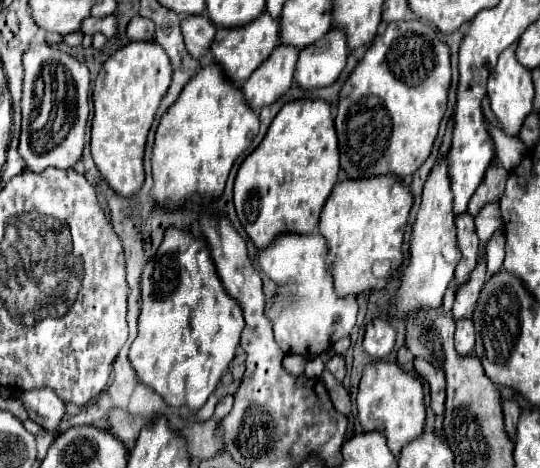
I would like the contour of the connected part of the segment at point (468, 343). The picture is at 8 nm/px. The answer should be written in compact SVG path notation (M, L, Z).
M458 319L454 331L454 345L460 355L468 355L474 347L474 325L470 319Z

